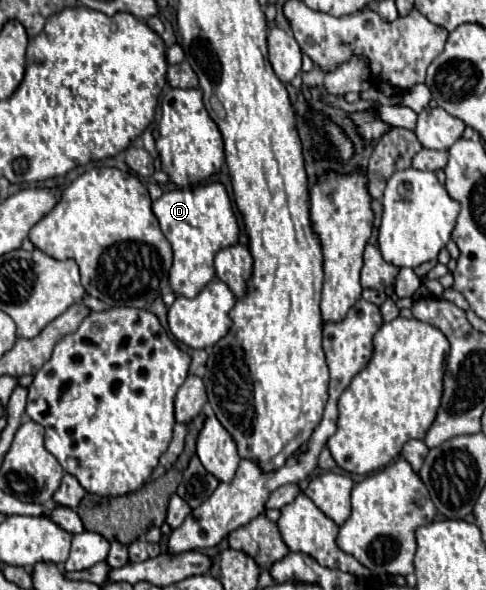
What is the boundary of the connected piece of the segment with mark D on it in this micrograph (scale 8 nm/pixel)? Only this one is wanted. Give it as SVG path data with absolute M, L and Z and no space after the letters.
M221 183L197 185L193 189L175 189L163 193L153 201L153 213L161 225L163 235L173 247L173 265L169 269L169 285L175 295L195 297L213 277L213 257L219 249L237 243L239 225L235 221L229 195Z

